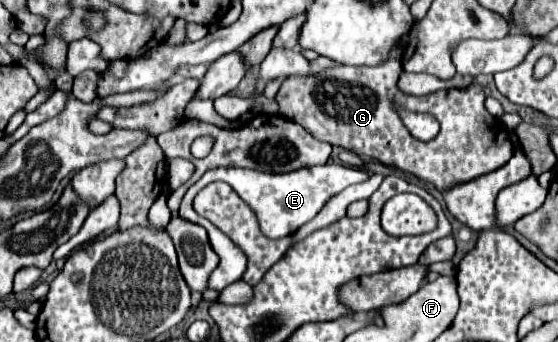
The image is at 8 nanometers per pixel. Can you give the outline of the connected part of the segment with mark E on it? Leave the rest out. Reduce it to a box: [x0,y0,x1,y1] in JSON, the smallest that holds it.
[180,164,368,238]

